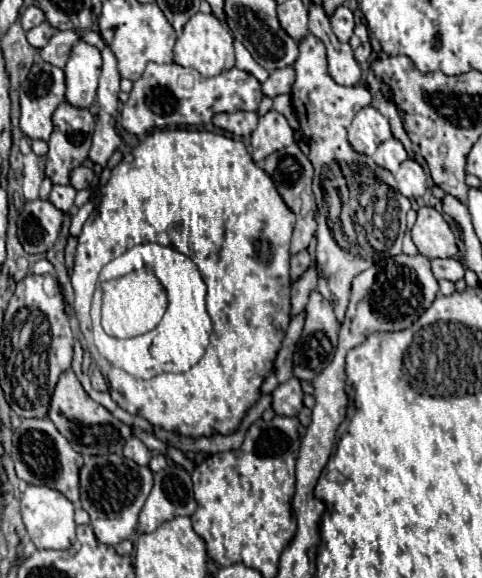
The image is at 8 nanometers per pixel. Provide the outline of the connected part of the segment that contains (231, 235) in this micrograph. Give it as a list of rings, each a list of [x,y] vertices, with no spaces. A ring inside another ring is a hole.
[[[154,130],[146,136],[146,140],[142,144],[138,144],[130,156],[126,156],[110,174],[110,180],[106,182],[106,186],[100,190],[100,200],[96,210],[88,216],[88,220],[84,222],[84,228],[80,232],[80,242],[76,246],[76,256],[74,256],[74,274],[72,274],[72,286],[74,286],[74,302],[72,302],[72,310],[80,322],[80,330],[86,334],[86,342],[90,348],[90,354],[96,362],[96,366],[102,370],[104,378],[108,380],[109,391],[112,399],[124,410],[128,410],[130,414],[138,414],[142,418],[146,418],[152,426],[160,426],[168,432],[178,432],[180,436],[190,436],[190,438],[200,438],[200,436],[212,436],[212,434],[232,434],[238,430],[242,418],[246,416],[246,412],[252,408],[252,404],[256,404],[256,400],[260,398],[260,386],[264,382],[266,376],[270,376],[272,366],[274,366],[274,358],[282,346],[282,340],[286,336],[286,328],[290,322],[290,238],[292,238],[292,226],[294,226],[294,214],[292,210],[286,206],[286,202],[282,200],[282,196],[278,194],[272,178],[268,178],[268,174],[254,164],[254,160],[250,158],[246,146],[242,142],[236,142],[228,136],[222,134],[214,134],[214,132],[200,132],[200,130]],[[152,242],[174,242],[174,248],[178,248],[180,252],[189,256],[206,286],[208,286],[208,294],[206,294],[206,306],[208,306],[208,314],[212,318],[214,324],[214,332],[210,338],[210,346],[206,348],[206,354],[202,356],[202,360],[192,366],[186,374],[160,374],[152,380],[138,380],[132,378],[130,374],[126,374],[120,368],[110,366],[108,362],[102,360],[102,356],[98,354],[98,350],[92,346],[92,338],[90,338],[90,322],[88,322],[88,312],[90,312],[90,302],[92,302],[92,294],[94,294],[94,284],[96,278],[102,270],[102,266],[106,262],[110,262],[112,258],[120,256],[124,250],[134,248],[136,244],[152,243]]]

